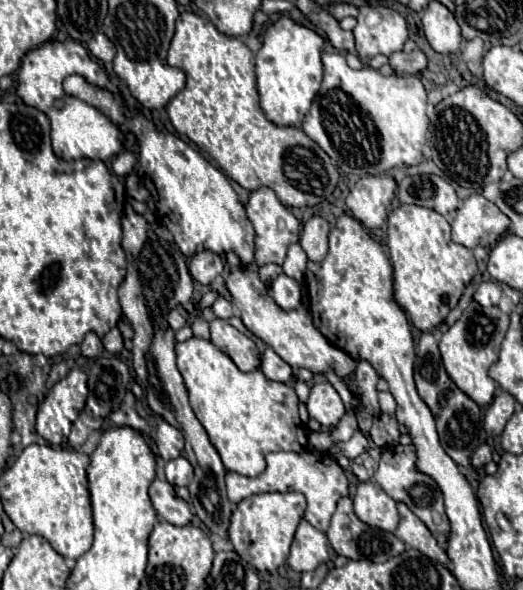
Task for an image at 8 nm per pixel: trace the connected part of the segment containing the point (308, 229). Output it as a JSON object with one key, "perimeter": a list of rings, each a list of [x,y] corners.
{"perimeter":[[[312,217],[310,221],[304,223],[302,235],[300,235],[300,245],[306,251],[310,261],[322,261],[328,253],[328,221],[322,217]]]}

